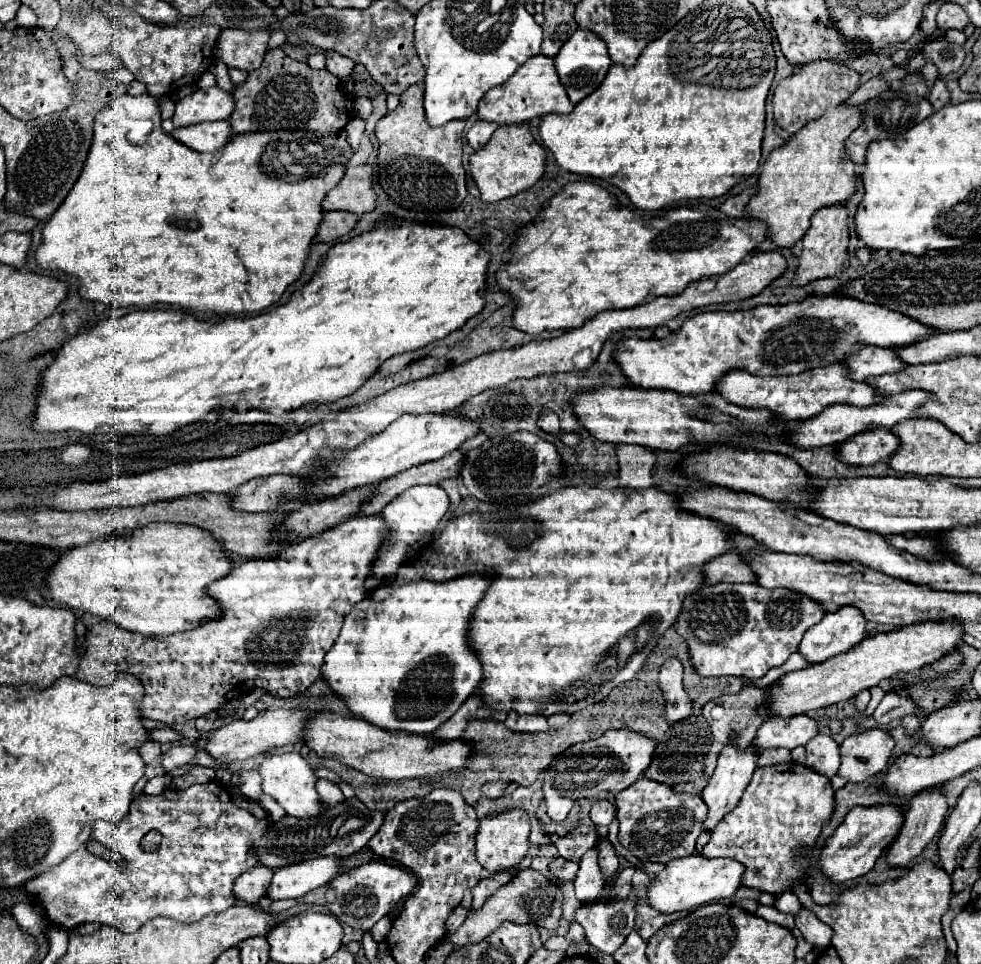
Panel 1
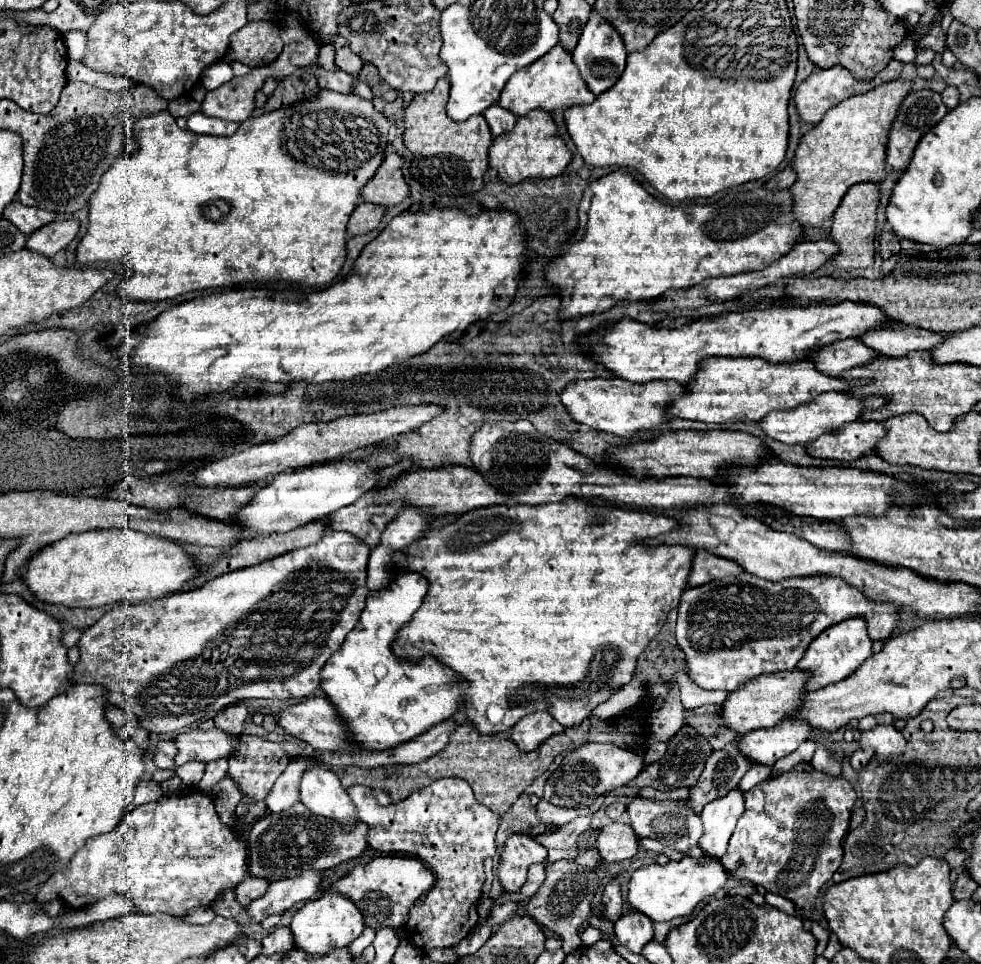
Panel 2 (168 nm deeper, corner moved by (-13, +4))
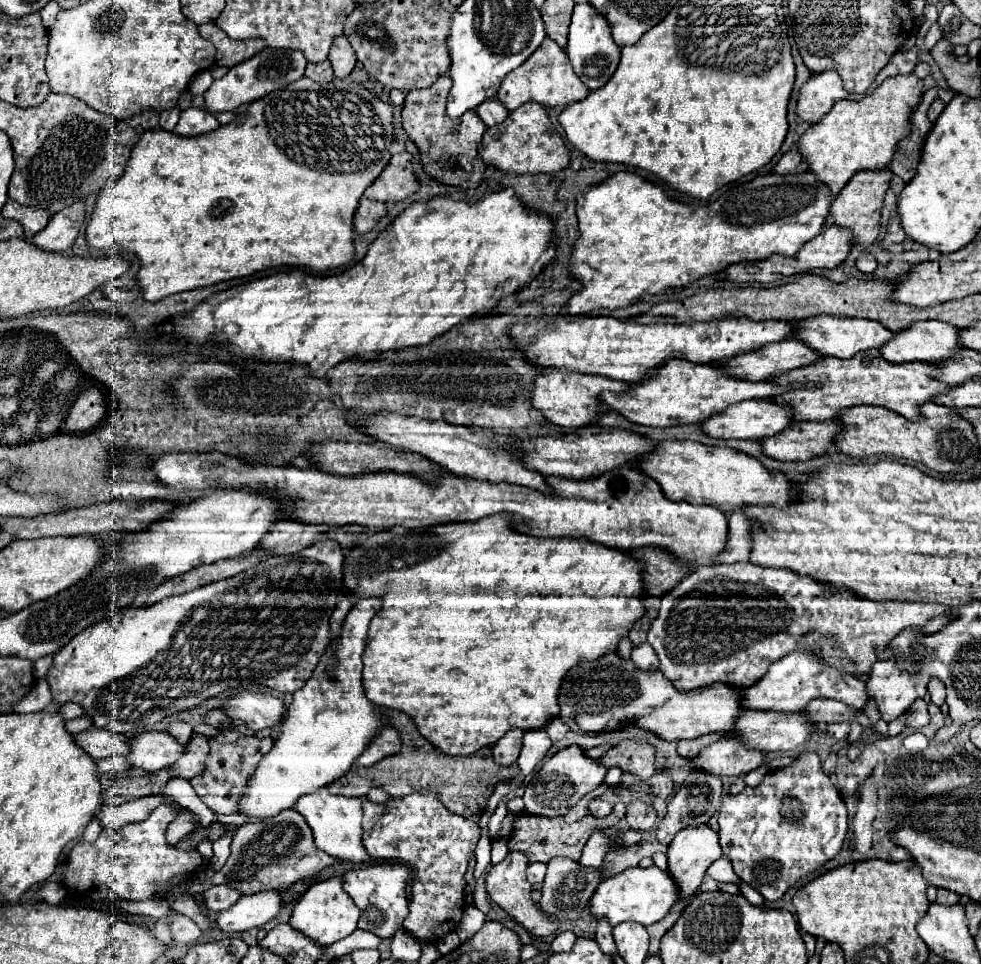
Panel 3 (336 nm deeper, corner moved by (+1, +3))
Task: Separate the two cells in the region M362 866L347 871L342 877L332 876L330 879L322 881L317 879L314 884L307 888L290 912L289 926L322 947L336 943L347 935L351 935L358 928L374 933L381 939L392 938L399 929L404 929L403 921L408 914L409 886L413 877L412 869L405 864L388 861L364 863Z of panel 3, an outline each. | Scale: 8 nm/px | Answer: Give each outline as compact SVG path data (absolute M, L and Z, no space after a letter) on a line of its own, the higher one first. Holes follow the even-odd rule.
M375 861L362 864L363 867L347 871L342 875L342 888L360 911L358 928L374 933L381 939L392 938L399 929L403 928L403 921L408 914L409 886L413 871L410 867L399 862Z
M332 876L322 881L317 879L314 884L311 884L304 895L298 899L290 914L288 924L293 927L293 930L299 931L318 946L324 947L356 931L360 911L349 895L343 891L342 878Z

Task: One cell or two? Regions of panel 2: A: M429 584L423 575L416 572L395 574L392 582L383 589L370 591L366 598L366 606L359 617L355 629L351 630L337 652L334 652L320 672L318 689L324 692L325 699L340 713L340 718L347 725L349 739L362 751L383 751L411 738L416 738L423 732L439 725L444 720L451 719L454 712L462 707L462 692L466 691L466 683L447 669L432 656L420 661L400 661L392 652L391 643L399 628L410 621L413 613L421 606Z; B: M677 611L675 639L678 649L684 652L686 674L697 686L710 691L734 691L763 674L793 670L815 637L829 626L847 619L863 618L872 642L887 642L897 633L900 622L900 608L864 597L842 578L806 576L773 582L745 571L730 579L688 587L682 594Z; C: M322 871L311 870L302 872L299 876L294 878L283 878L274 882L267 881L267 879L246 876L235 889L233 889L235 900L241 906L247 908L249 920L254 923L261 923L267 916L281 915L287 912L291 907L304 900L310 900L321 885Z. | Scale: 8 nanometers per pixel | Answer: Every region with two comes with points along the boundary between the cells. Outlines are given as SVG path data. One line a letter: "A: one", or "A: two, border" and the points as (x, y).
A: one
B: one
C: two, border (269, 883), (261, 896), (256, 897), (245, 906)

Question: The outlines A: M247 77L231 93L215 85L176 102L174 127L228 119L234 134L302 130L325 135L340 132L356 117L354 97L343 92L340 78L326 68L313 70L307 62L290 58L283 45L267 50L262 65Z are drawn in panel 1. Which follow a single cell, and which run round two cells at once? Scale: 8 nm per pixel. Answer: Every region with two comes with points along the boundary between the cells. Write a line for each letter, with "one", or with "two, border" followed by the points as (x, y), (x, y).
A: two, border (231, 92), (233, 109), (226, 118)

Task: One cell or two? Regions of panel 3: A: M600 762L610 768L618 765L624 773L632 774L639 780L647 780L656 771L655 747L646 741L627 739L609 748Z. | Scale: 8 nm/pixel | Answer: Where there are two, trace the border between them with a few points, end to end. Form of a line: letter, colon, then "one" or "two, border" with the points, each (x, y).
A: one

